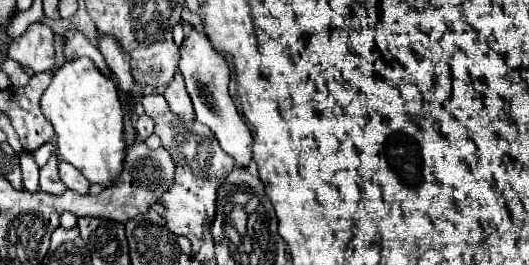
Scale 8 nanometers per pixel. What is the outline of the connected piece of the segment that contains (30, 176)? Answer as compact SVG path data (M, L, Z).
M29 152L21 154L21 178L23 178L23 188L29 192L37 192L39 186L39 168L33 162L33 156Z

